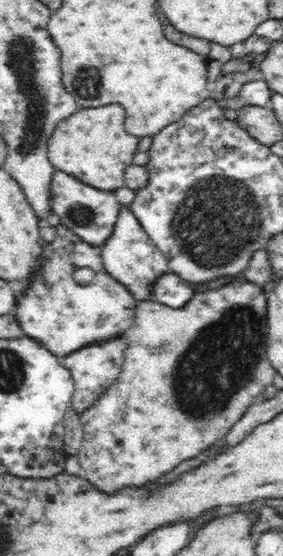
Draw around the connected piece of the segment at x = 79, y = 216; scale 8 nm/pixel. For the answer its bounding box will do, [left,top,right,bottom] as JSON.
[50,169,121,247]

